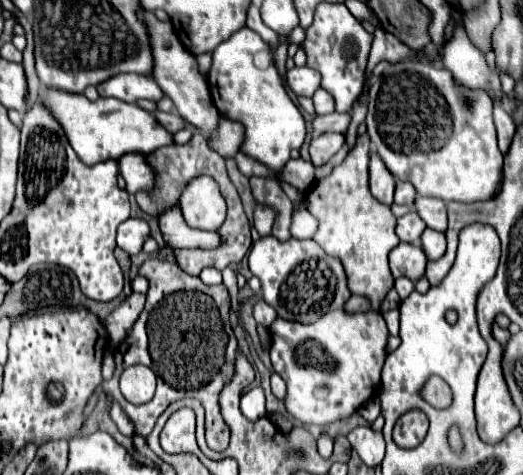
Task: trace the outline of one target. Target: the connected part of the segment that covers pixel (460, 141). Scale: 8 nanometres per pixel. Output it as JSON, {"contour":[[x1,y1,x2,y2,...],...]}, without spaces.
{"contour":[[409,59,389,65,369,89,367,133,389,173,399,181,409,181,417,195,437,197,445,203,473,203,479,199,491,199,499,189,503,155,497,147,493,103,483,95,483,91,459,91,447,69]]}

